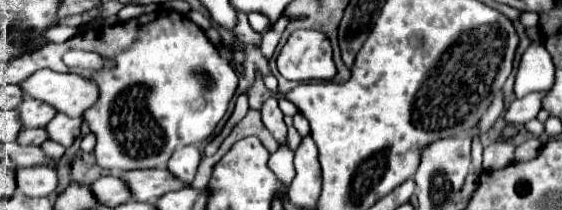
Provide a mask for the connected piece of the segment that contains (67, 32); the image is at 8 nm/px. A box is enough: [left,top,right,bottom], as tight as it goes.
[44,25,79,43]

